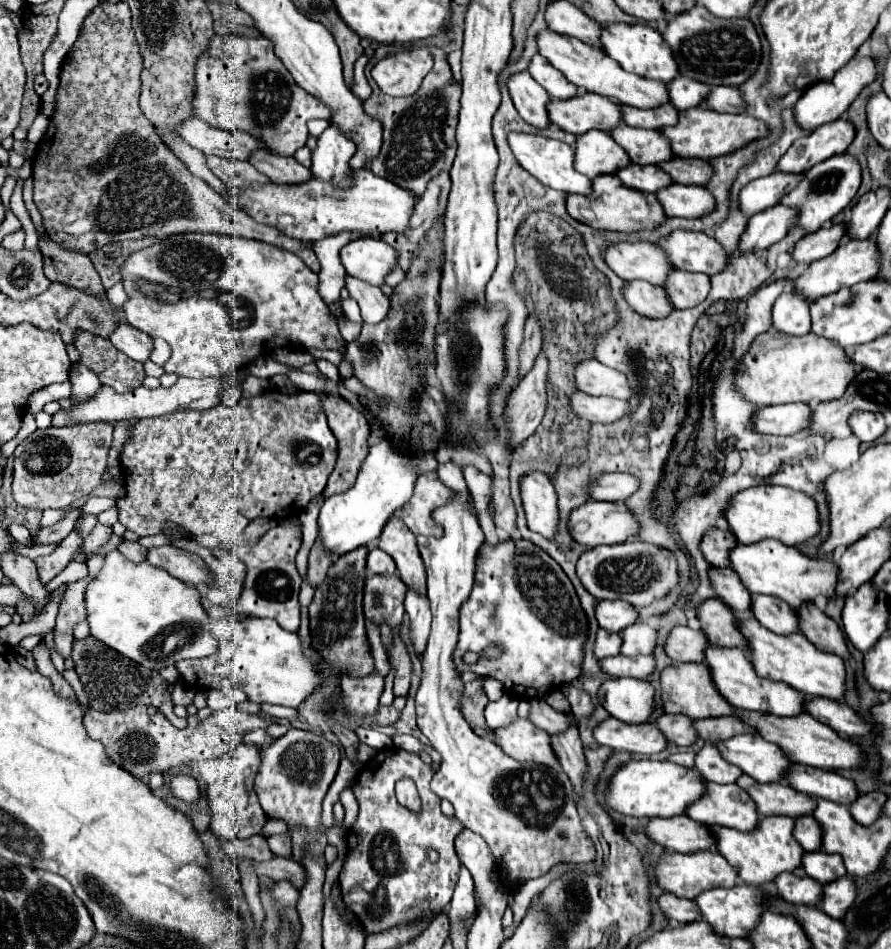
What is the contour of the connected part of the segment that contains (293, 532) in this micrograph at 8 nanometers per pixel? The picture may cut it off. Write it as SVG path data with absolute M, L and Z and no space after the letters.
M282 519L276 527L268 529L256 543L242 541L232 549L232 555L236 555L246 565L246 579L244 579L244 591L238 603L238 611L252 615L252 617L270 617L278 621L286 631L298 631L298 619L300 619L300 603L298 603L298 591L300 591L300 575L296 571L294 557L300 549L300 527L294 525L294 519Z

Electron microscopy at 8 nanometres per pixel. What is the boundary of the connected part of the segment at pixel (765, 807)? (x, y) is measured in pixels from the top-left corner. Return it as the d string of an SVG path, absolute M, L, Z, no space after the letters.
M742 775L736 783L754 797L760 817L788 815L796 819L810 815L816 809L816 801L812 797L802 795L786 783L758 783L750 775Z

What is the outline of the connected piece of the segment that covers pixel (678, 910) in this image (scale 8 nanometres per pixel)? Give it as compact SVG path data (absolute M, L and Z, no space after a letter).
M664 893L664 895L658 899L658 905L660 905L660 909L662 909L672 921L692 923L692 921L698 921L698 919L700 919L698 905L696 905L692 899L682 899L682 897L674 897L672 893Z

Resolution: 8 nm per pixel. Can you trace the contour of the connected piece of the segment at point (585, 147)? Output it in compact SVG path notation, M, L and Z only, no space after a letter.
M588 131L578 137L574 167L594 179L606 173L618 173L630 165L628 153L606 131Z

